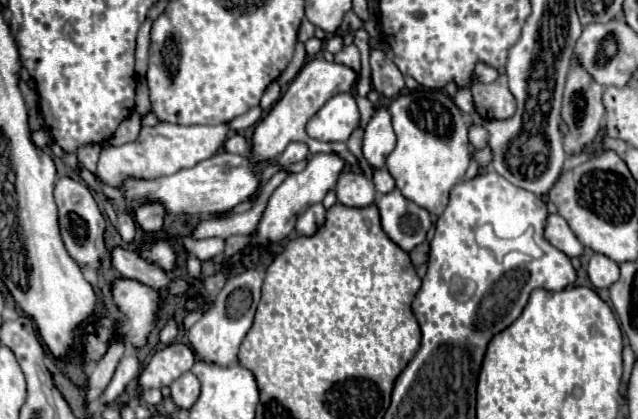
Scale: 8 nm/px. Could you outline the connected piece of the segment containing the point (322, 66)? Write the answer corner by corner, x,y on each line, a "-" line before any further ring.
314,57
310,59
302,71
296,75
296,79
290,83
288,91
282,95
282,99
270,109
270,113
256,125
254,137
252,137
252,153
250,157
256,157
256,161
266,161
266,159
274,159
276,155
280,155
288,143
292,141
302,141
310,147
310,153
338,153
346,163
350,165
357,164
357,158
347,149
344,143
322,143
316,141
312,137
308,137
306,133
306,123
308,119
336,93
342,91
352,91
354,83
358,79
358,73
342,63
336,61
326,61
324,57

